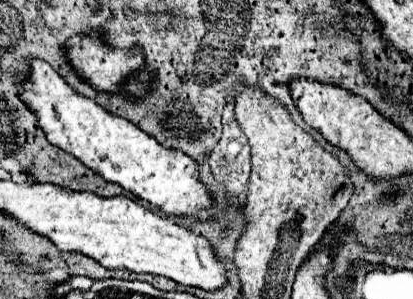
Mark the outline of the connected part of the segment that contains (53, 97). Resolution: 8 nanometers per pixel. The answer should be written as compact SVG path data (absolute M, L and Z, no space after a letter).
M33 61L33 71L19 95L29 109L37 113L47 139L97 171L105 181L121 185L135 197L157 205L167 215L189 215L197 221L207 221L211 217L209 187L197 179L199 165L191 157L181 149L159 145L131 121L111 115L93 99L79 95L45 61Z

